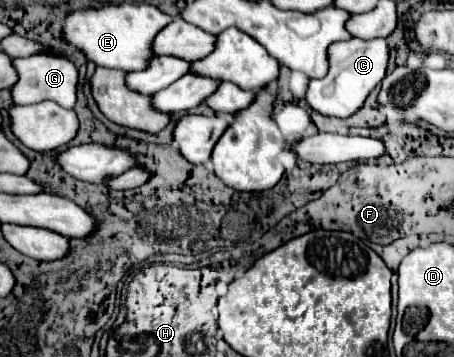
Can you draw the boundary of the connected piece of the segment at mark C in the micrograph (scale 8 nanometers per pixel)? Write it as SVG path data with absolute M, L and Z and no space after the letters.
M350 38L346 42L334 42L328 50L330 56L328 74L320 80L310 80L306 102L310 104L310 108L314 108L324 116L336 116L336 118L352 116L366 102L368 94L384 80L388 52L390 48L384 38L374 38L374 40Z

